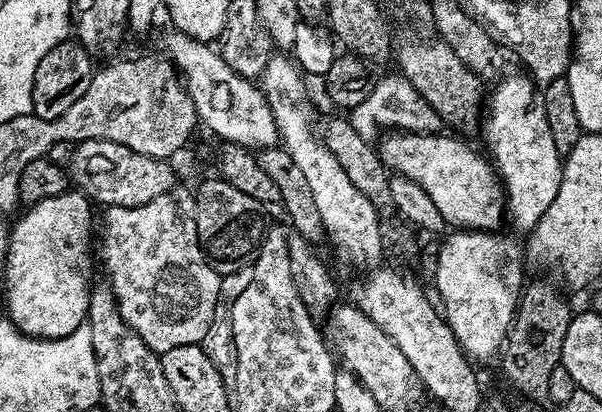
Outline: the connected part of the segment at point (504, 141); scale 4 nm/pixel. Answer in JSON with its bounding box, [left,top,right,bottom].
[483,77,564,232]

